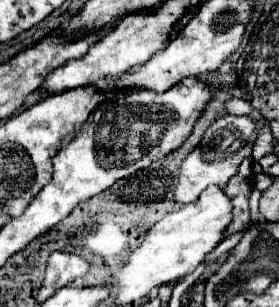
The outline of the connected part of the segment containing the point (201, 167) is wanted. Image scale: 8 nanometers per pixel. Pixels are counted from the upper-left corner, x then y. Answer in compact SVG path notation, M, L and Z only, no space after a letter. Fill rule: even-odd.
M235 115L219 117L213 125L207 127L203 141L181 161L179 181L173 193L173 201L179 205L193 203L207 187L211 185L225 187L225 183L237 173L237 167L241 165L241 161L251 155L255 137L257 137L257 131L251 117L235 117Z

